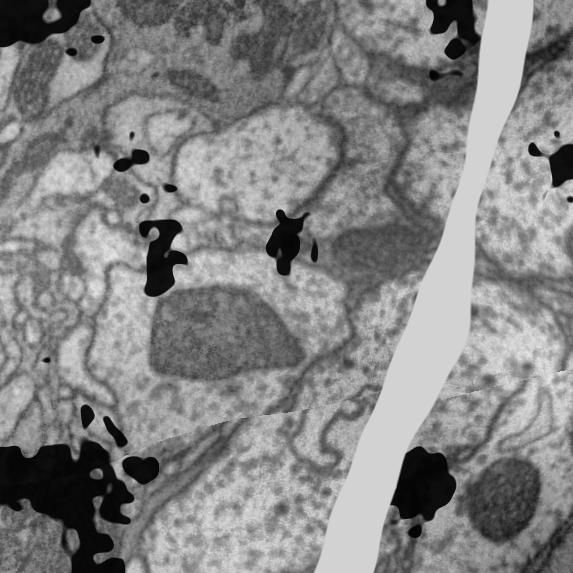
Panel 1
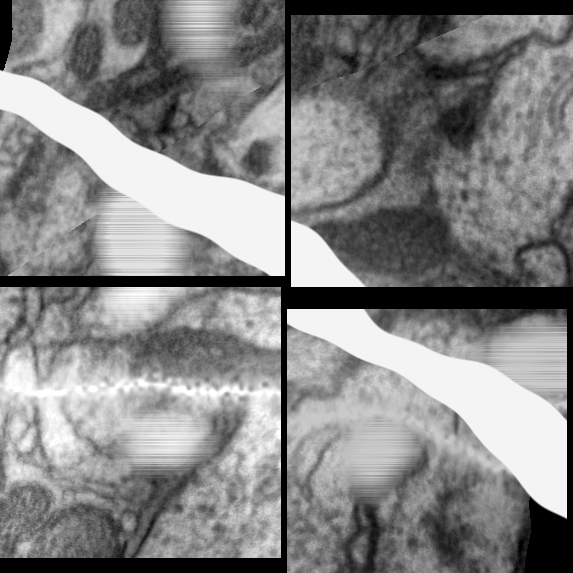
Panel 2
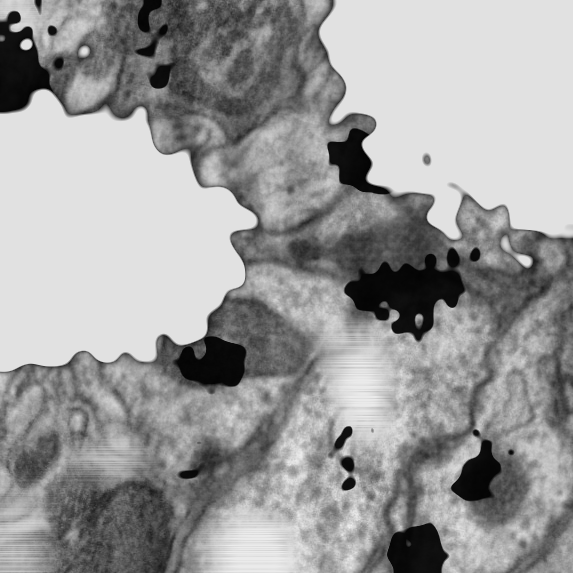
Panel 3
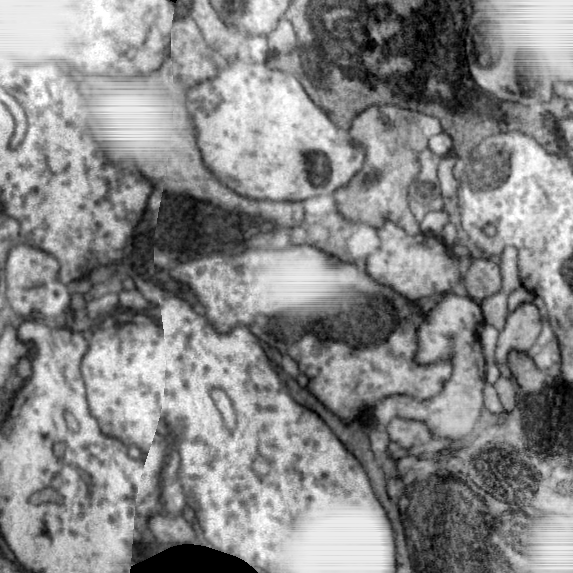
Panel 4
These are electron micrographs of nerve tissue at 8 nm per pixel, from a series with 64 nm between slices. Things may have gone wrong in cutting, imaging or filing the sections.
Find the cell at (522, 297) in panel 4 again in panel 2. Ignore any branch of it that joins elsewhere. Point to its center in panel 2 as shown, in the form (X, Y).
(53, 326)

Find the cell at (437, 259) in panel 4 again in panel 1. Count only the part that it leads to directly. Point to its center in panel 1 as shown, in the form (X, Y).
(94, 246)

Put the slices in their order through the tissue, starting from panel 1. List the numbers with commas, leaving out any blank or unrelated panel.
1, 3, 2, 4

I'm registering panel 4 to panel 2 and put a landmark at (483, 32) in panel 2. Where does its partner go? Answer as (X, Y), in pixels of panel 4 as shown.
(95, 50)

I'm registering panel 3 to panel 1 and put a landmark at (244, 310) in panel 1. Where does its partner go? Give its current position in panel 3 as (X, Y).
(249, 319)

